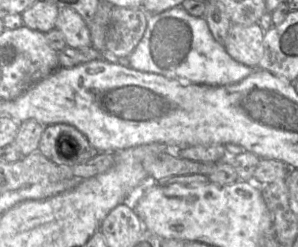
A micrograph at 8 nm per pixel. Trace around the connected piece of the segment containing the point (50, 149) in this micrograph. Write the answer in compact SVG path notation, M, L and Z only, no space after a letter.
M67 123L46 126L38 150L57 165L70 167L86 162L99 153L81 131Z

